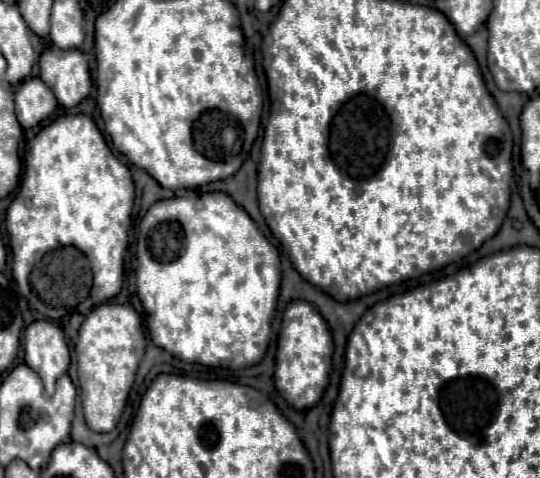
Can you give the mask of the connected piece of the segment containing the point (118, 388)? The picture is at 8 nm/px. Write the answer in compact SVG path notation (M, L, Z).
M101 303L93 307L93 311L89 311L85 321L81 323L75 353L85 421L97 433L113 431L123 413L131 385L135 381L139 361L145 353L141 317L131 305Z

